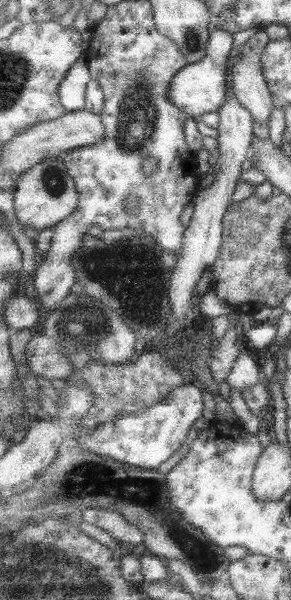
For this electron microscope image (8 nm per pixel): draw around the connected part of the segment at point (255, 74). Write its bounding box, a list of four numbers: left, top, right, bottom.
[232,30,275,127]

